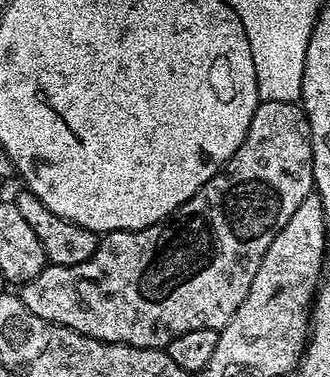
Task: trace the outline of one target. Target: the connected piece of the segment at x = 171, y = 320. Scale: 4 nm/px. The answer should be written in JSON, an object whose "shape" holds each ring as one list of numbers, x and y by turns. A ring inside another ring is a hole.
{"shape":[[263,101,254,110,254,118,250,122,250,130,246,134,246,138,242,142,242,146,238,146,238,150,234,150,234,154,224,163,223,168,214,174,214,178,210,178,210,182,206,182,201,188,193,194,193,196,184,203,181,208,176,209,166,222,155,224,154,226,146,226,137,232,130,230,118,230,117,232,105,232,100,236,100,244,94,250,94,254,86,262,78,262,74,266,58,266,57,264,48,264,42,274,38,274,38,278,34,278,30,282,26,282,18,292,19,298,26,306,26,310,34,310,34,314,38,314,38,318,46,318,46,322,54,322,61,324,67,328,72,328,78,334,86,334,90,338,98,338,106,342,114,342,115,344,126,344,130,346,138,346,139,348,162,348,167,349,170,341,178,338,178,334,186,334,189,330,202,330,203,328,215,328,217,330,225,328,230,322,230,318,234,318,234,314,238,310,238,306,242,306,242,302,246,298,246,294,250,294,250,282,254,282,254,274,258,274,258,266,262,266,262,258,266,254,266,250,270,250,270,242,274,242,274,238,278,238,278,230,282,230,282,226,286,226,286,222,290,222,290,214,294,214,294,210,298,210,298,206,302,206,302,202,307,196,313,195,314,185,312,183,312,135,310,134,310,126,308,125,308,116,305,114,303,107,299,103,291,104,290,102,270,102]]}

